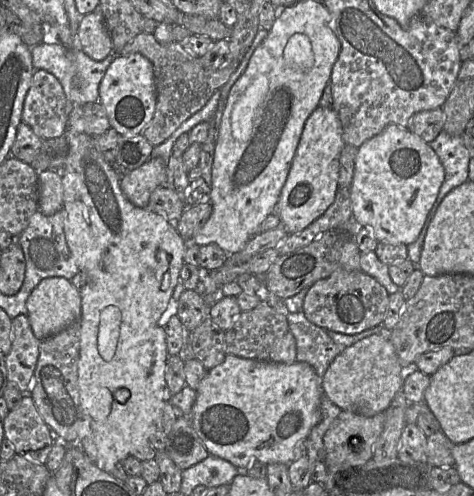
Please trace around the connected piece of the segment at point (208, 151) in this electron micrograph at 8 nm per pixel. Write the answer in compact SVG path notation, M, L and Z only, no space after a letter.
M262 28L258 29L251 46L246 52L237 70L230 76L227 83L220 89L220 99L214 114L209 120L209 132L206 141L201 145L200 161L198 164L198 167L201 169L201 177L210 187L212 186L212 168L214 162L216 141L218 138L220 123L223 112L225 110L230 89L242 75L254 51L256 50L258 45L266 38L267 34L267 30L264 30Z

